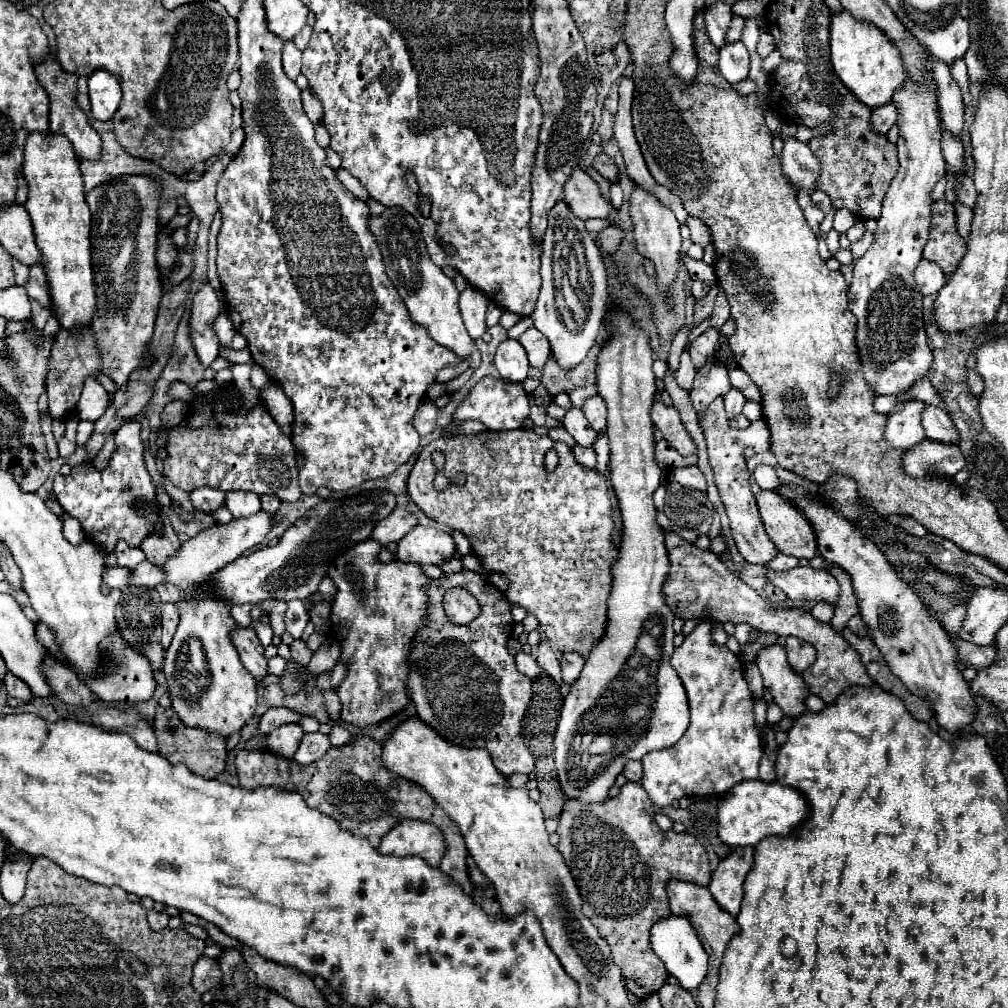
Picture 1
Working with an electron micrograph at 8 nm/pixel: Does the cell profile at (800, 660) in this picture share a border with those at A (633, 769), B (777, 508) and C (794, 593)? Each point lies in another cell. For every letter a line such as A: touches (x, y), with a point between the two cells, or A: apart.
A: apart
B: apart
C: apart

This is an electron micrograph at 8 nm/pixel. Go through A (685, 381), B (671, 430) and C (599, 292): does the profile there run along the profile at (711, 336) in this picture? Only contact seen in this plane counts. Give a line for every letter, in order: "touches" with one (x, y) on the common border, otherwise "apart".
A: touches (692, 362)
B: apart
C: apart

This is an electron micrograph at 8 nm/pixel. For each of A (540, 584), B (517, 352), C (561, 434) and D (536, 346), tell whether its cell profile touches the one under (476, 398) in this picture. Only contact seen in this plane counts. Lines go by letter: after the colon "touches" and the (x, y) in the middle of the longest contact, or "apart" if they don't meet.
A: touches (504, 430)
B: touches (510, 381)
C: apart
D: apart

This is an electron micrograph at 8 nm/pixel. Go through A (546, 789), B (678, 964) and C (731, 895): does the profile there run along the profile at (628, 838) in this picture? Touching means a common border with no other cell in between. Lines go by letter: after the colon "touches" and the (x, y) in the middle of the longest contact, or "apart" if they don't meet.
A: touches (562, 808)
B: touches (652, 946)
C: touches (710, 878)

